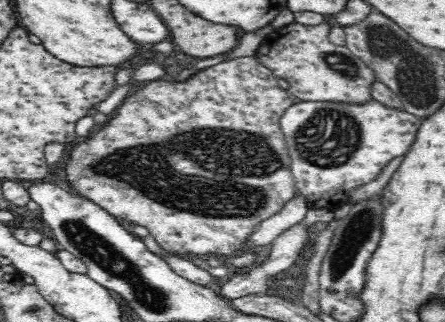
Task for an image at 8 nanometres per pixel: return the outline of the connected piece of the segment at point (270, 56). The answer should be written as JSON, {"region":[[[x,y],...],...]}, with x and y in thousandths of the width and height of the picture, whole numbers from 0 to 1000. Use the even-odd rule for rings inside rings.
{"region":[[[735,65],[703,81],[661,68],[634,87],[616,90],[609,106],[596,112],[571,177],[580,180],[580,189],[604,217],[611,217],[620,239],[645,248],[652,261],[649,292],[667,298],[672,311],[818,320],[838,307],[831,289],[831,261],[847,245],[840,224],[778,143],[748,137],[735,112],[735,96]]]}

